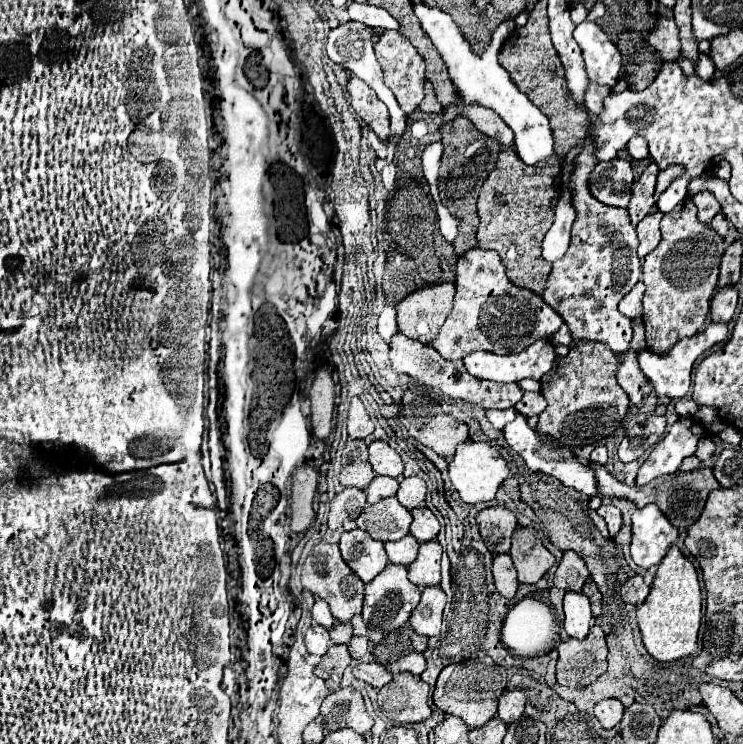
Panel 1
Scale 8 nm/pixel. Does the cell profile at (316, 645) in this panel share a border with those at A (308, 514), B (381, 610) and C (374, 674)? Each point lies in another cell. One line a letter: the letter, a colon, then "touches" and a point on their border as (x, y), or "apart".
A: apart
B: apart
C: apart

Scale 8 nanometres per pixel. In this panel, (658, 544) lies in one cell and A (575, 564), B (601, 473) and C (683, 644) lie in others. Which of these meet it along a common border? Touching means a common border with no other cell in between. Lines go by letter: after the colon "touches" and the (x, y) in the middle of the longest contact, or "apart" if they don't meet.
A: apart
B: touches (662, 512)
C: touches (665, 554)

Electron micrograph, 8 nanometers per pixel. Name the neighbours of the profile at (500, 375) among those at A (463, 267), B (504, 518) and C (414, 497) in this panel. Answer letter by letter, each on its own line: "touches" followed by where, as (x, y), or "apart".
A: touches (506, 353)
B: apart
C: apart

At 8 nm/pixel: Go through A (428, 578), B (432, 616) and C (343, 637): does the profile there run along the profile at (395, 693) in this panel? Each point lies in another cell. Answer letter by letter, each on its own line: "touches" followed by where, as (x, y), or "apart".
A: apart
B: apart
C: apart

